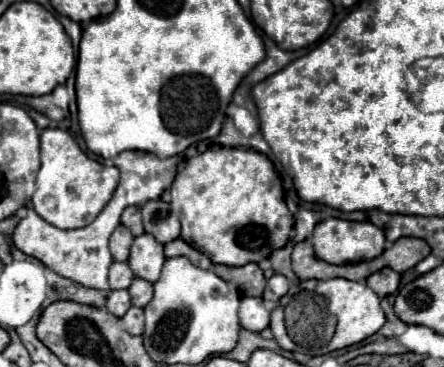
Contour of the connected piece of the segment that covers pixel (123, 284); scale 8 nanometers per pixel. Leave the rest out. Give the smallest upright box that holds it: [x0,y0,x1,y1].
[110,262,134,290]

